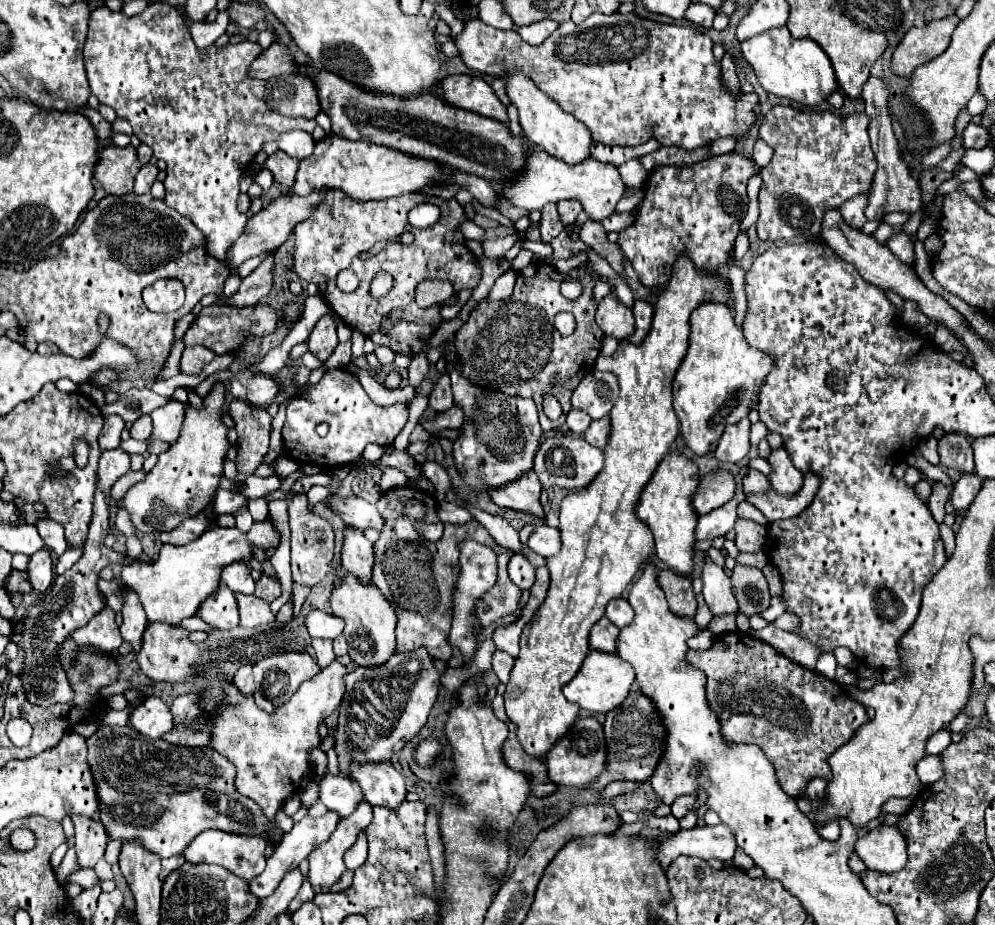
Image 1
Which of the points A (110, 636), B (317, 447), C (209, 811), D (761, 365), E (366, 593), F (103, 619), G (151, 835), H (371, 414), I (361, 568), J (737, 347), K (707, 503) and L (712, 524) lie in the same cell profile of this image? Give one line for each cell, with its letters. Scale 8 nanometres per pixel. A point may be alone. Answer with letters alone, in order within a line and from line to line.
A F
B H
C G
D J
E
I
K
L

